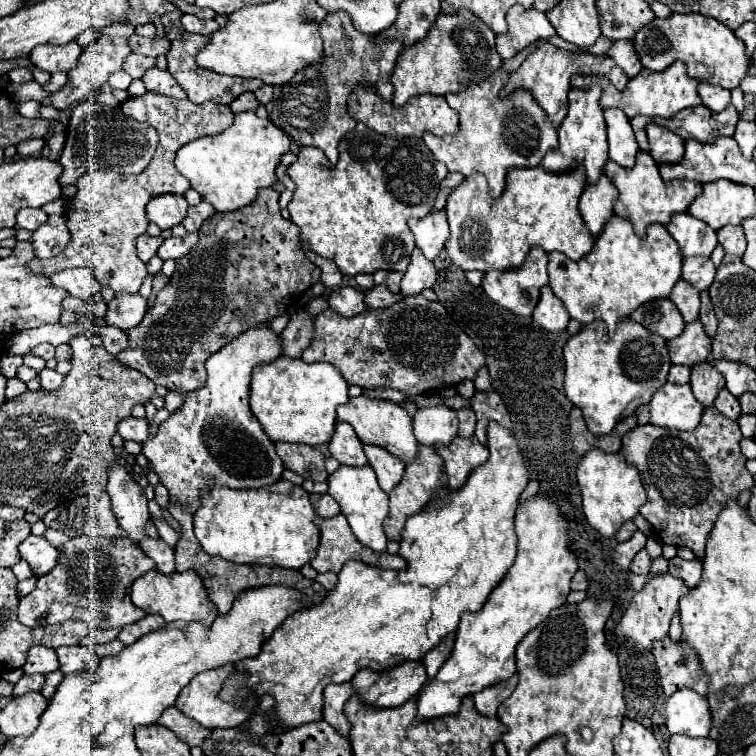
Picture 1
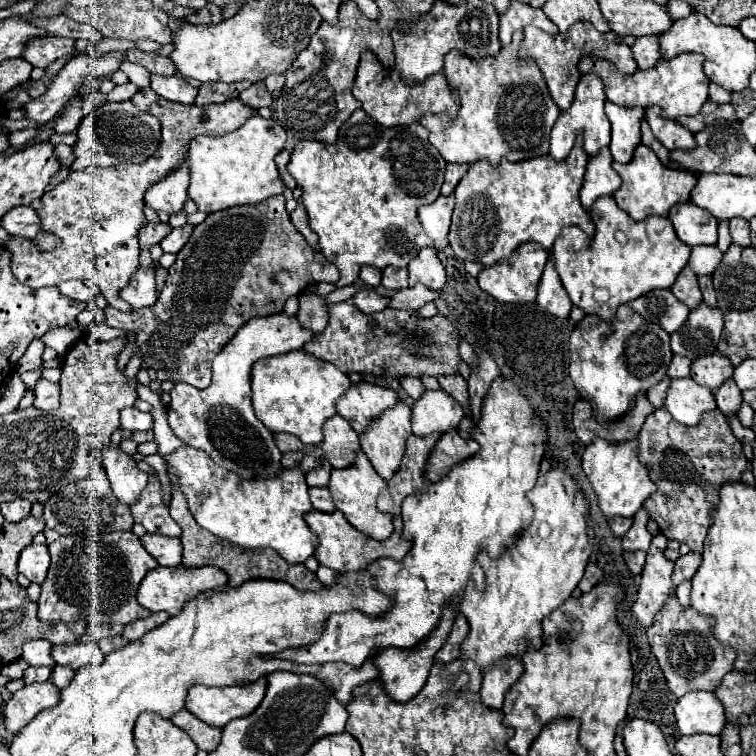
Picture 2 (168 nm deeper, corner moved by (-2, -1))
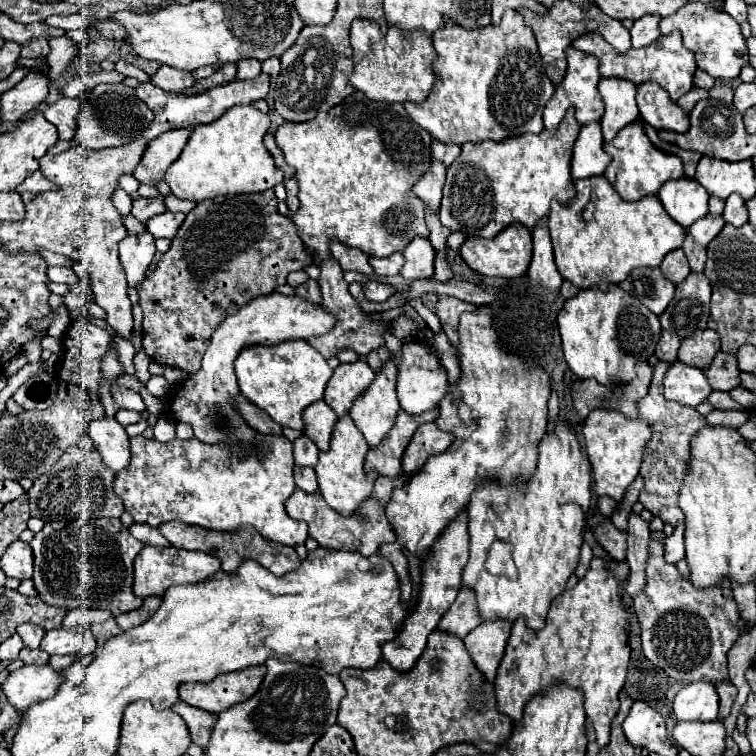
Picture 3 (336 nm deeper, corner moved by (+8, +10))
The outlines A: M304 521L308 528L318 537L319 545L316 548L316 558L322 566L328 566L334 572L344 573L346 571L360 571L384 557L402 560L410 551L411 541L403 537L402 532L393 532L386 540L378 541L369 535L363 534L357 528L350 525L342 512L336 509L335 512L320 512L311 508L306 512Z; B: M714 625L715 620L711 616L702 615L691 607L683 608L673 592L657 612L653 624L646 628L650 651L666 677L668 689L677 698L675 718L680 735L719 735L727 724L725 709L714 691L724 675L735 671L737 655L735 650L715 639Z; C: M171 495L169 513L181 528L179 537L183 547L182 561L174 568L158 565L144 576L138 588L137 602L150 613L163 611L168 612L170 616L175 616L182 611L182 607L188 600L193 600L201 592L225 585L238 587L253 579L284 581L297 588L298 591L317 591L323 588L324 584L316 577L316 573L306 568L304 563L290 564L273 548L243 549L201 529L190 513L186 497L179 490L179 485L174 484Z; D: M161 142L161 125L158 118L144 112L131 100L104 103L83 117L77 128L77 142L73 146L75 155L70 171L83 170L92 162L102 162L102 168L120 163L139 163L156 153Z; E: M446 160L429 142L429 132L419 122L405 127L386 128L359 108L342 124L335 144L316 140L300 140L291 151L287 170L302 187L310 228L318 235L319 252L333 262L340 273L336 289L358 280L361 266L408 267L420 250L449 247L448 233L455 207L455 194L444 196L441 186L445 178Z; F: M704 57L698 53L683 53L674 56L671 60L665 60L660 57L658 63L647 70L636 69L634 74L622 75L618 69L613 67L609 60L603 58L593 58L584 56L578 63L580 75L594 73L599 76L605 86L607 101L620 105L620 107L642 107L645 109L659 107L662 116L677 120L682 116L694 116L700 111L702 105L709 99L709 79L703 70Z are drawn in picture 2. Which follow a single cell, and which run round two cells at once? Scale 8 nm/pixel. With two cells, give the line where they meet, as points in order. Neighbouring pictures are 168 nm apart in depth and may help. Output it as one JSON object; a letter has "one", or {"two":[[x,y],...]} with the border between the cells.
{"A":"one","B":{"two":[[713,692],[694,690],[677,699]]},"C":{"two":[[181,563],[187,567],[201,565],[219,567],[227,576],[227,584]]},"D":"one","E":{"two":[[441,193],[432,202],[422,204],[416,210],[422,230],[433,241],[435,246]]},"F":"one"}

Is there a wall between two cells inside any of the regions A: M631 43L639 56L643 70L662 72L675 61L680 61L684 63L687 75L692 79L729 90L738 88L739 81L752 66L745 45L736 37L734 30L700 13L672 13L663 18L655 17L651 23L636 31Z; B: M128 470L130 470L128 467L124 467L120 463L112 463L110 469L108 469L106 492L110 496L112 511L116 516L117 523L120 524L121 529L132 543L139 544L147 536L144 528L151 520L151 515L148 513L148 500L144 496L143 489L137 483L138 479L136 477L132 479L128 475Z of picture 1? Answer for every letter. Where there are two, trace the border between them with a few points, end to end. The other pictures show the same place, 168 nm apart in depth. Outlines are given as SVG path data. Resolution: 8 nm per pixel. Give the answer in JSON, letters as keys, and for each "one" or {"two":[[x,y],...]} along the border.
{"A":"one","B":"one"}

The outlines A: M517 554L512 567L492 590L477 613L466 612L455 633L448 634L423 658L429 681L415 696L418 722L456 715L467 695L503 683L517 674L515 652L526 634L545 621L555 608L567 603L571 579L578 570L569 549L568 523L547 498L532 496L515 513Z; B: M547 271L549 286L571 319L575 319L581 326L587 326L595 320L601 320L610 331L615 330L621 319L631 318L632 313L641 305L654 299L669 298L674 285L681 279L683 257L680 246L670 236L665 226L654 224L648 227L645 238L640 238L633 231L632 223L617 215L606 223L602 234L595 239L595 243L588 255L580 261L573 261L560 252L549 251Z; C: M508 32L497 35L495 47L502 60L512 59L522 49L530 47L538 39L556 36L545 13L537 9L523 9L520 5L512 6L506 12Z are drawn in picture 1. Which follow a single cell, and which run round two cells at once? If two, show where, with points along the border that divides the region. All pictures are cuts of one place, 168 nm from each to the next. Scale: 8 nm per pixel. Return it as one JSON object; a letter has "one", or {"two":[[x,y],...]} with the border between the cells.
{"A":{"two":[[455,633],[451,653],[436,674],[428,679]]},"B":"one","C":"one"}

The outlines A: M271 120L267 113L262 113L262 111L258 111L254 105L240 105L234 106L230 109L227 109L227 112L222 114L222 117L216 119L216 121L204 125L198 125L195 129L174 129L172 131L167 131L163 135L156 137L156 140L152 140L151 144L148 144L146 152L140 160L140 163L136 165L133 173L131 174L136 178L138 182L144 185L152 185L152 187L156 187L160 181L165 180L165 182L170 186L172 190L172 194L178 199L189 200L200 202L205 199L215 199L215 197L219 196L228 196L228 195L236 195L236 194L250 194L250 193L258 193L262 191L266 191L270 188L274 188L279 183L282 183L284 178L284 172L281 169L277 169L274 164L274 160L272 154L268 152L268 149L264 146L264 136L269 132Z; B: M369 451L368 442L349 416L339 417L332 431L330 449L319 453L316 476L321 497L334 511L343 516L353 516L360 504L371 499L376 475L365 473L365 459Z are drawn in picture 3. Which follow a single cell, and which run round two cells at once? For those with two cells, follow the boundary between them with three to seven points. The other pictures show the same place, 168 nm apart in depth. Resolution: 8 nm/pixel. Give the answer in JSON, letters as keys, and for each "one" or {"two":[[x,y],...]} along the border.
{"A":{"two":[[191,130],[183,149],[165,171],[165,179]]},"B":"one"}

